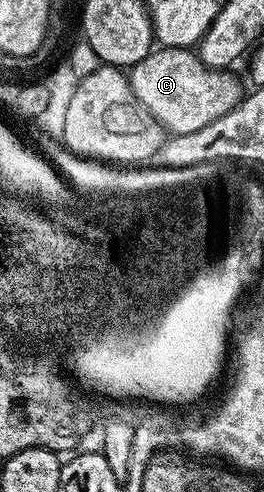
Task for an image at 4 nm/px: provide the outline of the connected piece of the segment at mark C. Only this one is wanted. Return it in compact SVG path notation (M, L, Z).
M163 46L149 52L146 58L130 68L132 89L140 105L165 130L178 135L201 130L208 123L237 108L242 99L242 91L232 74L228 70L205 67L195 51Z

